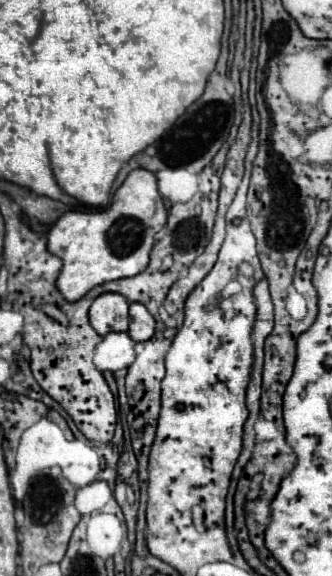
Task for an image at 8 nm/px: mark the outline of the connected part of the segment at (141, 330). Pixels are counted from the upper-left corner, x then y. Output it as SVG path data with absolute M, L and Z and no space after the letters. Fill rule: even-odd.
M138 302L130 304L130 328L128 328L128 334L136 342L144 342L144 340L150 340L154 336L154 318Z

